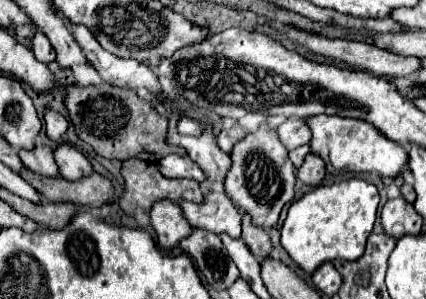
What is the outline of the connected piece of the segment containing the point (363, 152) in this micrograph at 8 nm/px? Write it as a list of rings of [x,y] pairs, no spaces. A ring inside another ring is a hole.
[[[313,116],[307,120],[313,140],[311,152],[321,154],[326,165],[326,171],[334,175],[341,172],[379,172],[383,176],[397,176],[403,166],[407,164],[407,150],[393,140],[387,140],[373,124],[355,118],[341,118],[341,116]]]

